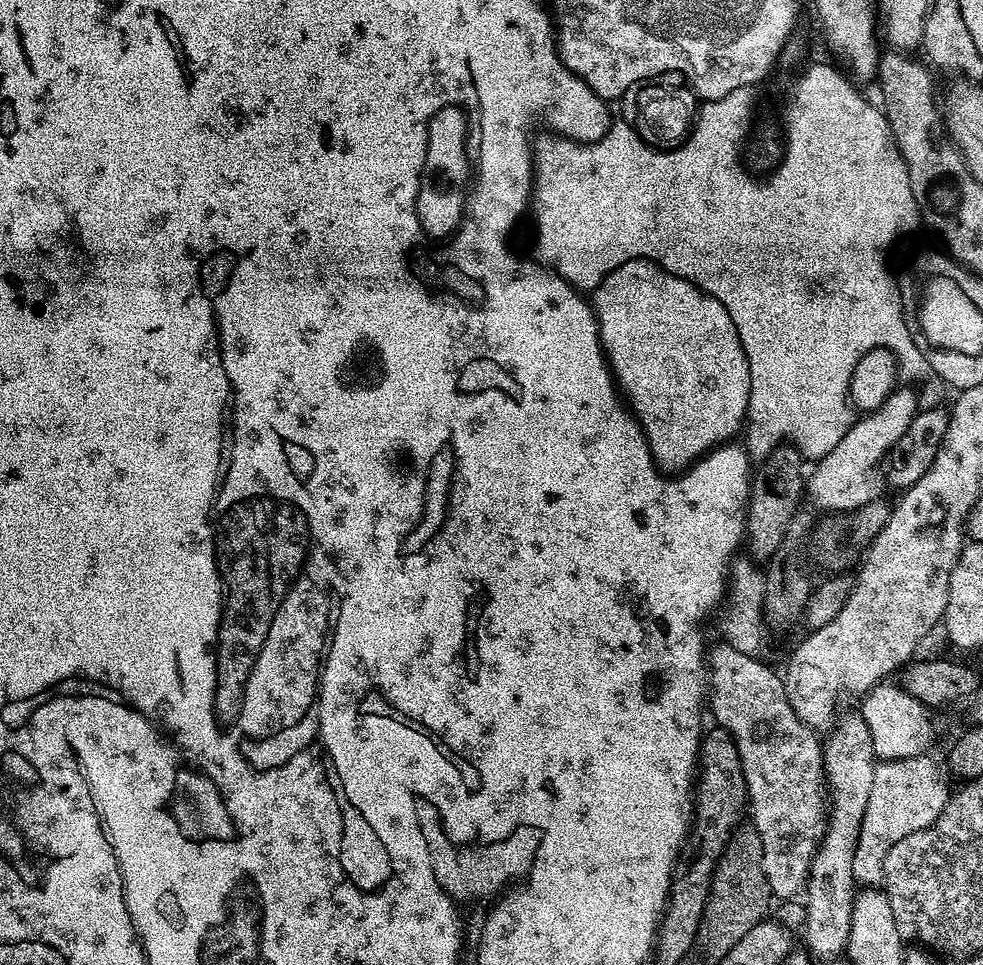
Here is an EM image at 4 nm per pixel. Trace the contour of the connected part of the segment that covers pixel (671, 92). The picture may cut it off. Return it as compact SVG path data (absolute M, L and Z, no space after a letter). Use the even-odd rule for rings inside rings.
M665 72L652 80L637 84L622 97L622 116L631 117L635 128L646 128L646 139L653 146L676 146L687 137L697 115L698 97L692 85L679 72Z

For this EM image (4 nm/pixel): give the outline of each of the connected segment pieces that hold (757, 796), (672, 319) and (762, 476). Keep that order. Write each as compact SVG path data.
M717 642L712 648L709 647L706 652L706 667L708 670L708 682L710 685L710 712L712 708L712 716L716 719L715 723L719 727L726 729L732 735L732 741L738 746L738 758L742 762L742 774L746 782L746 790L748 791L748 808L750 816L752 812L751 827L755 828L758 838L762 840L762 870L766 874L766 882L770 886L773 897L777 901L788 900L791 896L796 896L805 891L808 883L808 875L810 874L810 866L814 854L818 850L820 840L824 837L824 826L826 823L826 781L824 778L824 749L821 741L816 741L817 733L808 725L802 723L798 718L798 714L794 714L794 706L790 706L790 698L786 698L786 690L784 689L783 679L779 675L776 676L763 664L760 658L753 658L742 654L739 650L734 650L733 646L725 642Z
M631 260L618 266L610 274L606 274L603 282L591 293L590 303L593 312L596 313L596 327L600 329L600 347L604 349L604 358L608 362L615 383L632 415L644 429L644 436L648 440L648 449L652 451L653 460L665 473L676 474L687 469L713 450L729 443L735 437L732 435L739 428L741 431L745 427L750 402L750 366L746 362L738 330L722 302L701 291L691 280L685 280L683 276L675 276L672 272L665 271L655 261Z
M785 442L776 445L772 453L763 457L760 469L750 480L750 495L746 509L746 552L756 562L767 562L782 544L790 518L801 507L800 496L806 492L806 472L800 469L802 457L797 448Z

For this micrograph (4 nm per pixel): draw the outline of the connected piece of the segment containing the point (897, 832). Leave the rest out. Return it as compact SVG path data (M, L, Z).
M928 752L877 763L870 788L870 801L867 802L860 827L859 844L854 852L852 876L855 883L876 886L883 881L884 862L890 847L907 835L928 828L945 809L952 793L950 778L952 779L952 772L947 763L939 763Z

